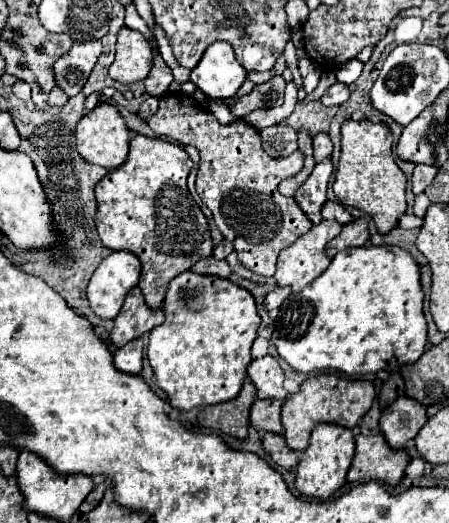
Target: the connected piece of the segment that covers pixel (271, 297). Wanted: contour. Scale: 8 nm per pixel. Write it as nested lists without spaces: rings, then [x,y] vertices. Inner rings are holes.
[[[277,286],[275,290],[271,290],[271,292],[265,296],[265,302],[263,302],[265,310],[273,310],[273,308],[279,308],[279,306],[283,304],[283,300],[285,300],[289,294],[291,294],[289,286]]]

